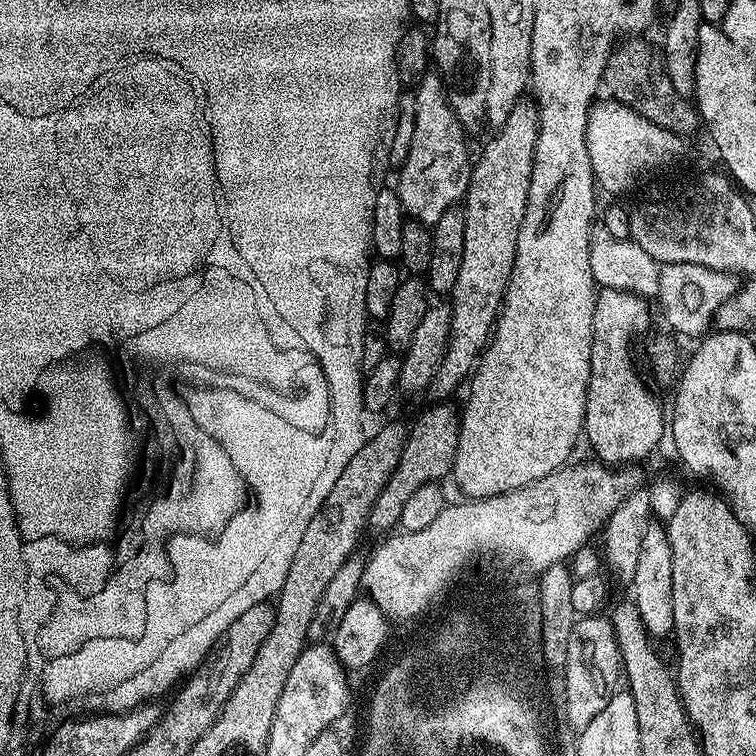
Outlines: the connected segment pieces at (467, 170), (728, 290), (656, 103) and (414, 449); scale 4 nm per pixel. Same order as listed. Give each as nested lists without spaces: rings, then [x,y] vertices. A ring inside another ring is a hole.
[[[436,70],[427,71],[414,91],[417,98],[414,139],[405,164],[398,170],[398,195],[411,219],[413,216],[418,223],[431,226],[465,199],[474,160],[468,157],[468,136],[447,100],[440,74]]]
[[[665,264],[660,269],[660,294],[658,303],[664,311],[664,320],[684,336],[700,338],[713,327],[718,306],[736,293],[738,280],[731,272],[710,270],[693,264]]]
[[[644,38],[636,41],[637,44],[620,42],[613,47],[608,68],[604,71],[603,87],[612,91],[609,92],[611,99],[621,100],[626,106],[630,106],[630,110],[642,114],[642,118],[646,118],[650,123],[677,132],[682,137],[691,137],[691,132],[696,127],[699,129],[702,124],[695,107],[678,94],[678,90],[674,90],[674,82],[670,82],[661,49],[651,48]]]
[[[442,402],[437,406],[430,406],[434,408],[422,413],[414,424],[411,423],[398,466],[389,477],[380,496],[376,498],[367,518],[370,530],[378,530],[382,534],[395,529],[399,525],[404,504],[414,492],[424,485],[441,481],[440,478],[451,473],[460,437],[460,414],[450,405],[452,404]]]

